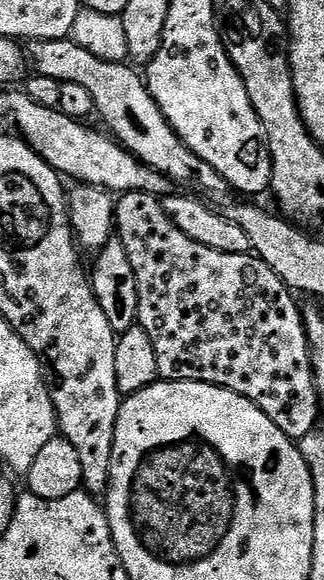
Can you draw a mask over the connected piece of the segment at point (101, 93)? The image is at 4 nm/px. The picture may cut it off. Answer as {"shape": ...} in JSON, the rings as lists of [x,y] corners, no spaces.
{"shape":[[[70,38],[30,41],[29,60],[38,75],[48,76],[64,84],[77,82],[77,86],[85,86],[85,90],[93,94],[98,119],[103,119],[111,127],[110,135],[142,164],[148,164],[154,172],[168,176],[172,185],[179,187],[180,184],[183,187],[180,189],[198,190],[200,193],[228,191],[229,185],[224,176],[213,170],[209,162],[193,154],[189,146],[185,146],[183,139],[176,134],[151,97],[144,77],[140,73],[138,76],[130,63],[97,58],[97,54],[89,54],[89,50],[77,46],[77,42]]]}

